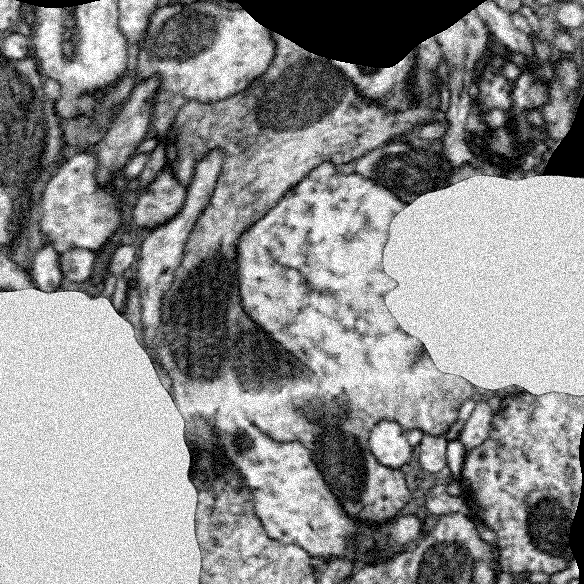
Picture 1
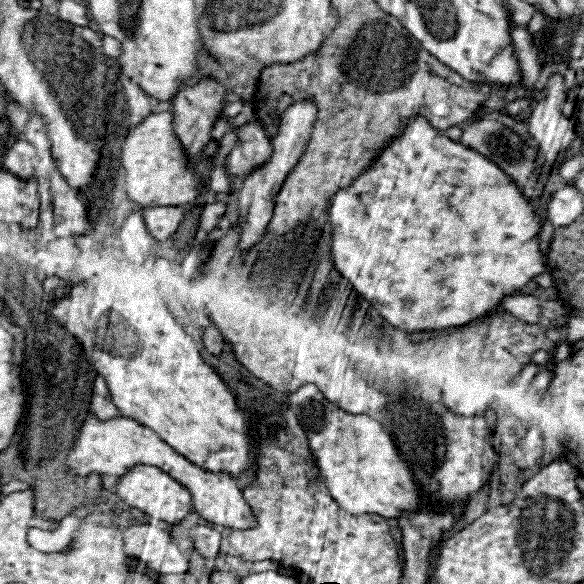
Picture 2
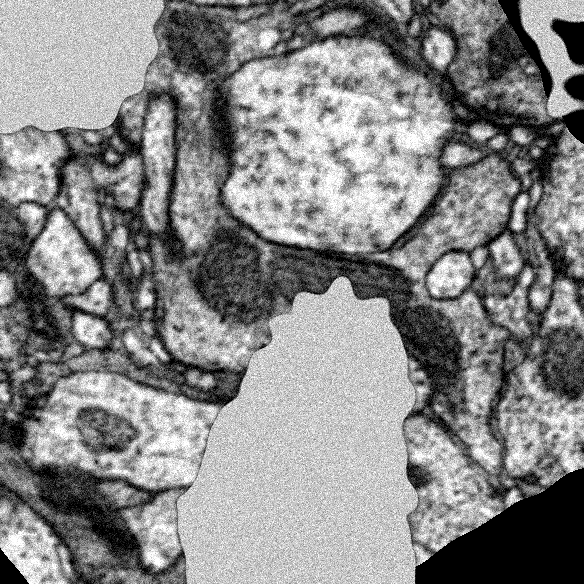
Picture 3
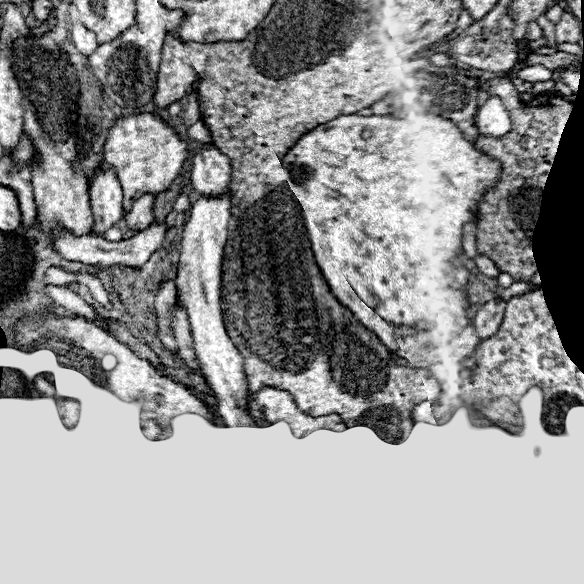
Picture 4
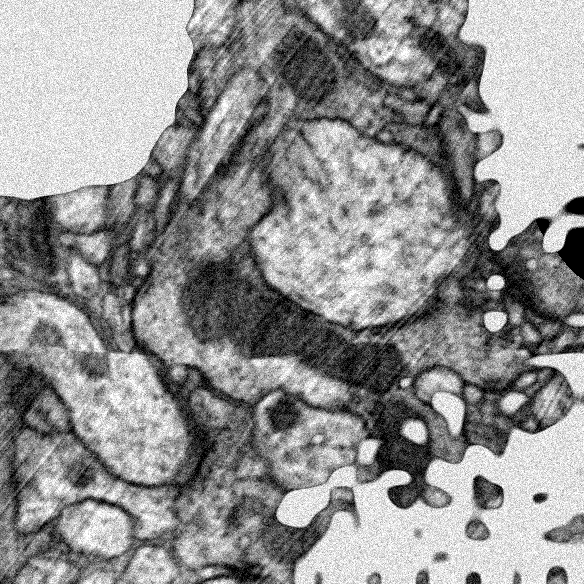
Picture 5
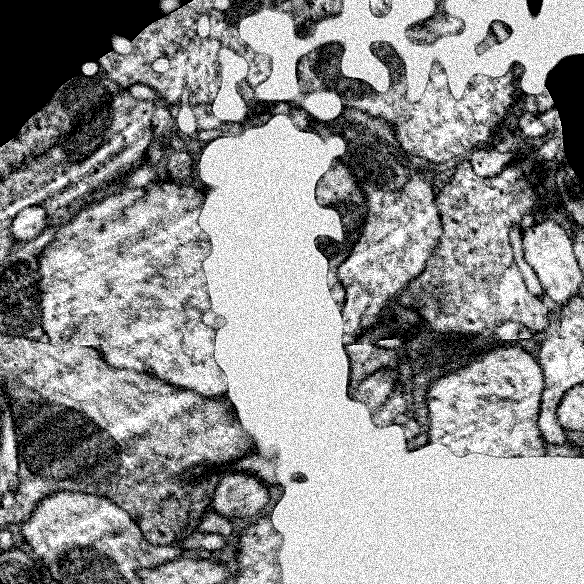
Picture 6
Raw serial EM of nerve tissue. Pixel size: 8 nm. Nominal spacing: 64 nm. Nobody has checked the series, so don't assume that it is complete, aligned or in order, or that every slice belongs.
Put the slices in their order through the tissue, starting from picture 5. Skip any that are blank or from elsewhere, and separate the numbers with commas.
5, 3, 2, 1, 6, 4

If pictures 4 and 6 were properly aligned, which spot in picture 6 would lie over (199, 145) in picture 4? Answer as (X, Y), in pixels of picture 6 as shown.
(225, 514)

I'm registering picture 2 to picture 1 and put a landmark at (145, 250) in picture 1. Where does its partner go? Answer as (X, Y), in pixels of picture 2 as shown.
(239, 204)

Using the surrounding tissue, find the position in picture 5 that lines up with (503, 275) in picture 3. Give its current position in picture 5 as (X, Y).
(489, 421)

